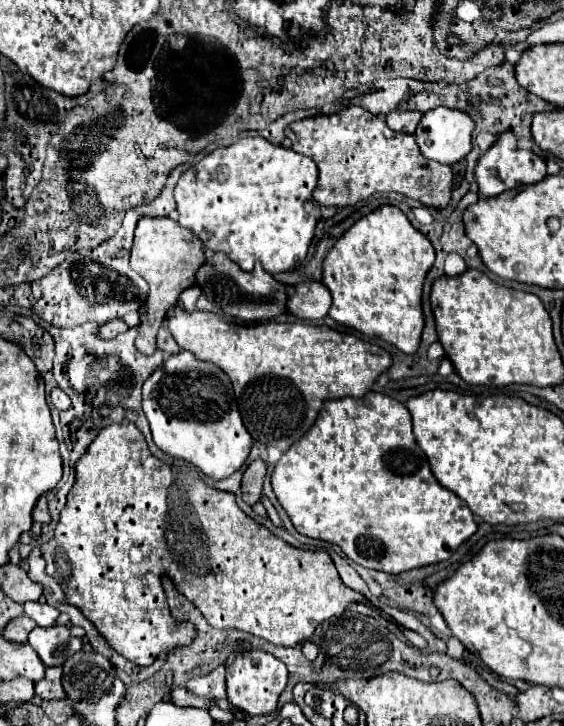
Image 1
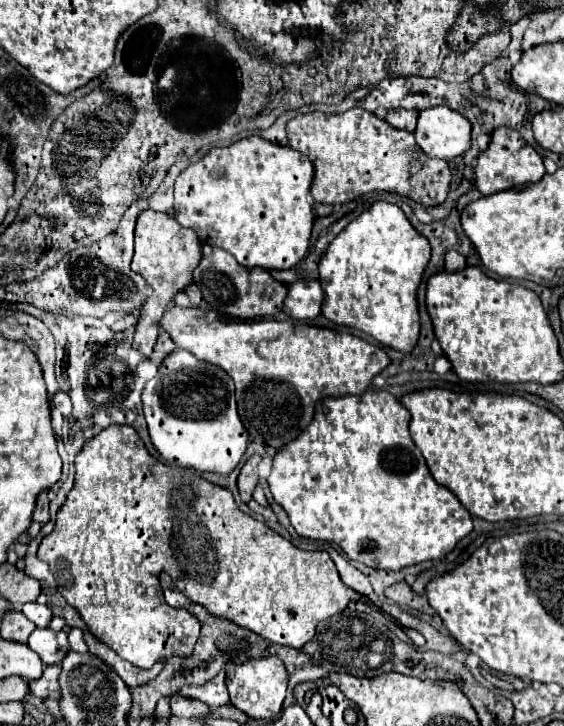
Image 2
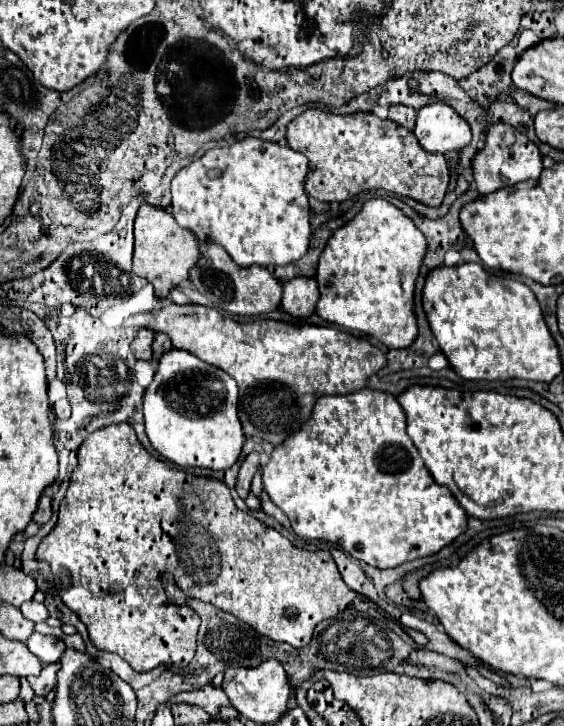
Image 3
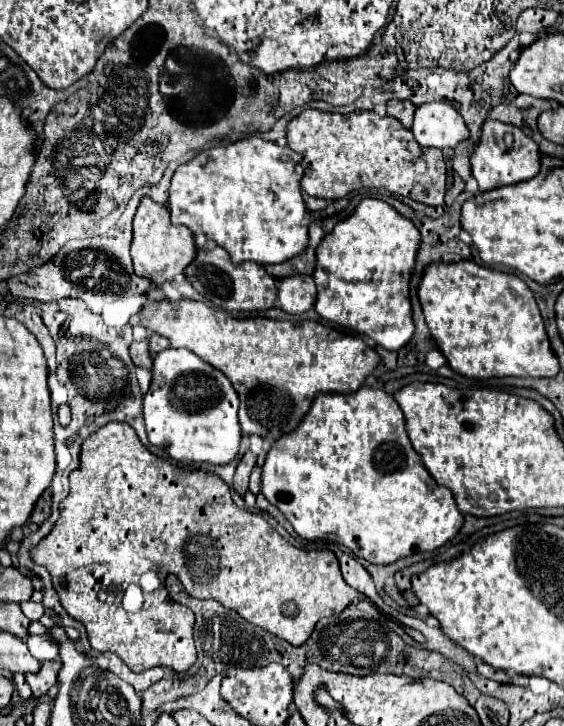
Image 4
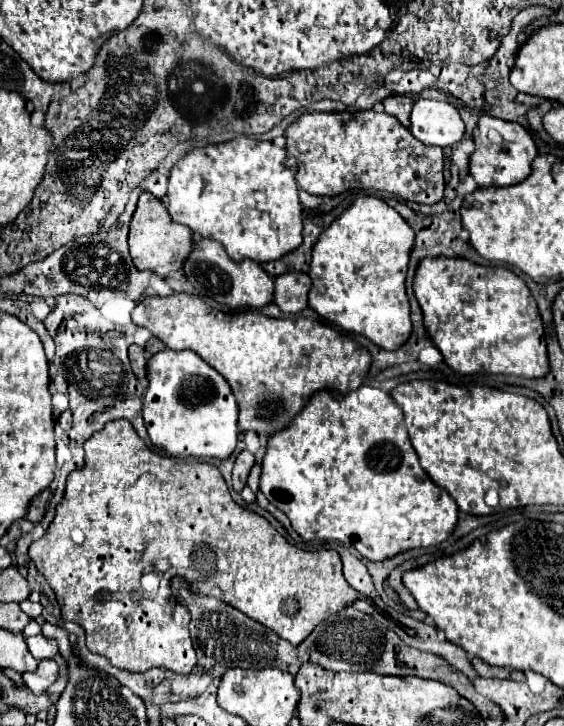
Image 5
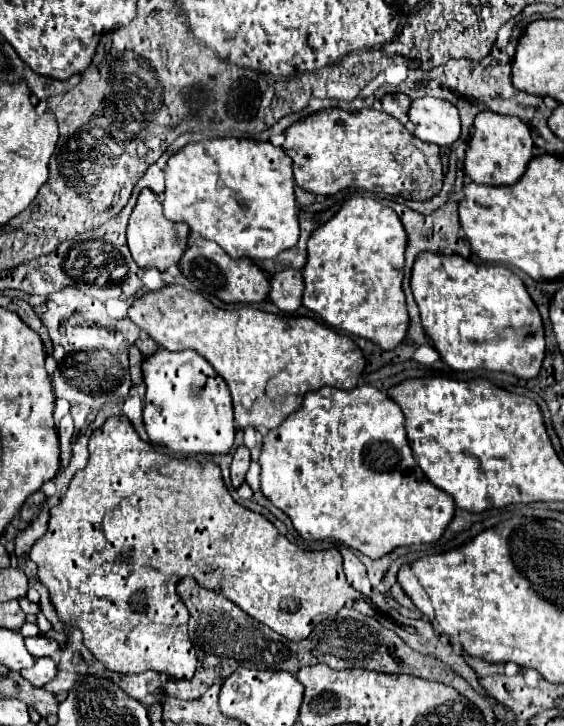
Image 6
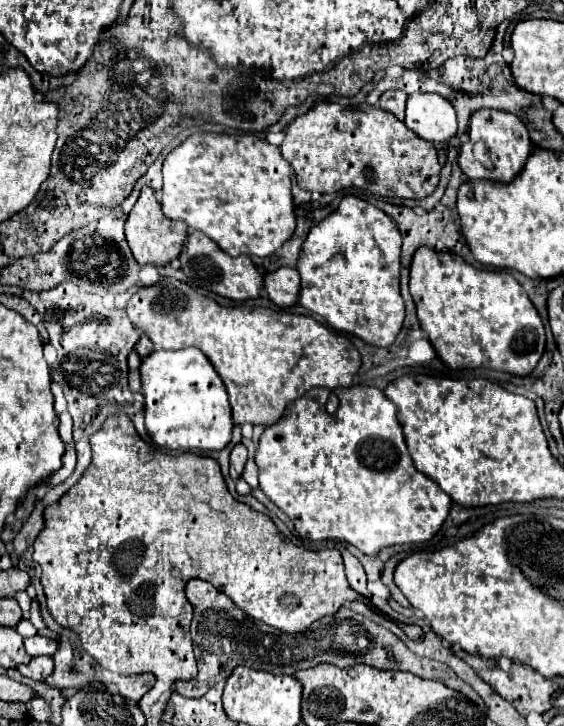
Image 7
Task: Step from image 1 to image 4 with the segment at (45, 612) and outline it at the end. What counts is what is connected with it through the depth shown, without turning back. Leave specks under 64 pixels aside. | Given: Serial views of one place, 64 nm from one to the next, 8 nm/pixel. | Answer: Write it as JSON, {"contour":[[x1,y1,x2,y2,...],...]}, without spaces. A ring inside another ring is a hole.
{"contour":[[32,600,22,602,20,608,22,608,22,612,24,612,24,616,26,616,28,620,40,620,42,614,44,614,44,606,38,604,38,602,32,602]]}

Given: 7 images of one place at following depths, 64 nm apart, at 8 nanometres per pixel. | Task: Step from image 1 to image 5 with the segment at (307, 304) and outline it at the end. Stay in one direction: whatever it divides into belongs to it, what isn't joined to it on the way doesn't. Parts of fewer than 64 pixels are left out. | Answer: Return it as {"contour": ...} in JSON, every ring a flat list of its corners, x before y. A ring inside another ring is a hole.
{"contour":[[282,274,274,280,274,284,274,302,282,312,296,314,308,306,308,292,312,288,312,280,308,278,308,274]]}

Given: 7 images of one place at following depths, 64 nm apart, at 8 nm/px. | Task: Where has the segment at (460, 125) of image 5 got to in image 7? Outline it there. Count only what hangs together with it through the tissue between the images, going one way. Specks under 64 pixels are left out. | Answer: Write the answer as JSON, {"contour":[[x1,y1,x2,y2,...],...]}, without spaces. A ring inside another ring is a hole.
{"contour":[[412,94,406,104,404,124,430,142,448,142,458,132,454,106,440,94]]}

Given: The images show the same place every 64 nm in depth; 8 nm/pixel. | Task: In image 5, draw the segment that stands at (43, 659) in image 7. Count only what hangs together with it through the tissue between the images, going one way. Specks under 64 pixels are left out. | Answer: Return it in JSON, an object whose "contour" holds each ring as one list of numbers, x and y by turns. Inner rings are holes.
{"contour":[[44,660,38,664,38,670,24,672,24,682,34,694,44,694,58,678,60,664,56,660]]}

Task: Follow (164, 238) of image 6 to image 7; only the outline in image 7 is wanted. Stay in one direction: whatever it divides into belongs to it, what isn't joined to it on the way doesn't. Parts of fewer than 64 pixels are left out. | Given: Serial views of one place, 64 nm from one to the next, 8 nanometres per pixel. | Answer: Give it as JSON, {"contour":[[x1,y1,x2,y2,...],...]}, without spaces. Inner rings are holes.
{"contour":[[144,186,136,206,132,208,132,212,126,220,126,240,128,240,128,246,130,246,136,262,140,266,144,266,144,264,156,264,156,266,170,264,174,258,180,256,180,252,186,244,186,236,188,236,188,226,184,222,168,220,162,214,162,208,160,208,160,202,156,200,154,190,150,186]]}

